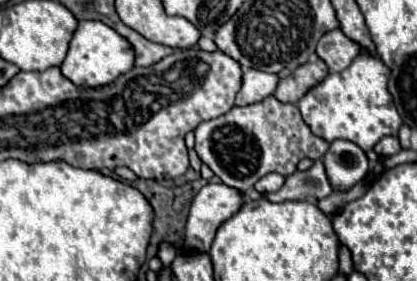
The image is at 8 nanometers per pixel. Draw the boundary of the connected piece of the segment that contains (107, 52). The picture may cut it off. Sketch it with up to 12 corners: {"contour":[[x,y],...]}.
{"contour":[[79,21],[61,73],[101,87],[133,67],[127,39]]}

